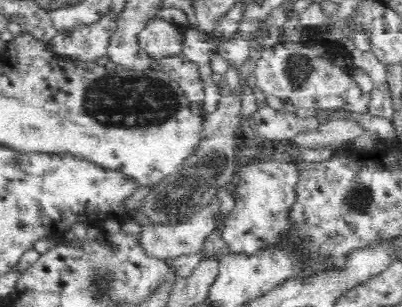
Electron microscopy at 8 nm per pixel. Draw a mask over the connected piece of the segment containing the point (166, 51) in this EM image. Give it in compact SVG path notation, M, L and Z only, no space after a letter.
M157 16L139 32L140 48L151 58L179 56L184 44L183 32L184 28Z

